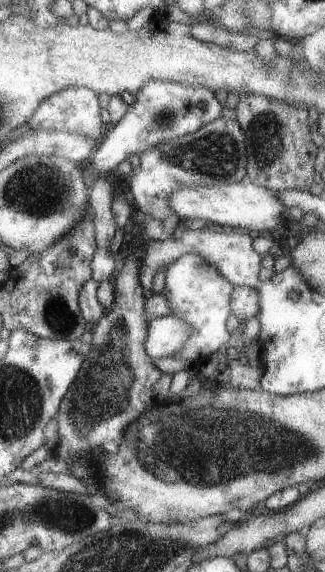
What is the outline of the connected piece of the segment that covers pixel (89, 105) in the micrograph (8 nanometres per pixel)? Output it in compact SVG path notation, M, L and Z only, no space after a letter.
M69 87L63 91L56 92L37 108L33 114L33 120L29 120L28 126L33 131L45 132L67 132L69 134L83 134L93 140L97 140L104 130L103 120L101 120L101 104L99 104L99 94L88 87Z

